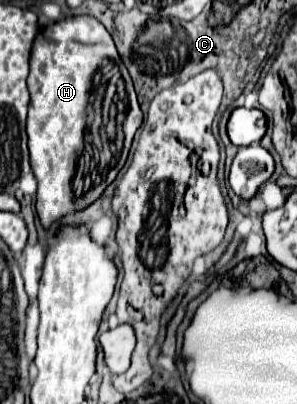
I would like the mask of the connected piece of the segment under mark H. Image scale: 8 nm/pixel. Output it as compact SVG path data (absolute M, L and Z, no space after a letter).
M92 16L66 18L44 26L34 42L28 76L30 108L26 132L30 166L38 180L36 214L46 230L66 214L80 210L76 198L72 198L72 174L76 174L76 162L84 152L84 126L92 76L104 58L112 58L118 68L124 70L110 34Z

